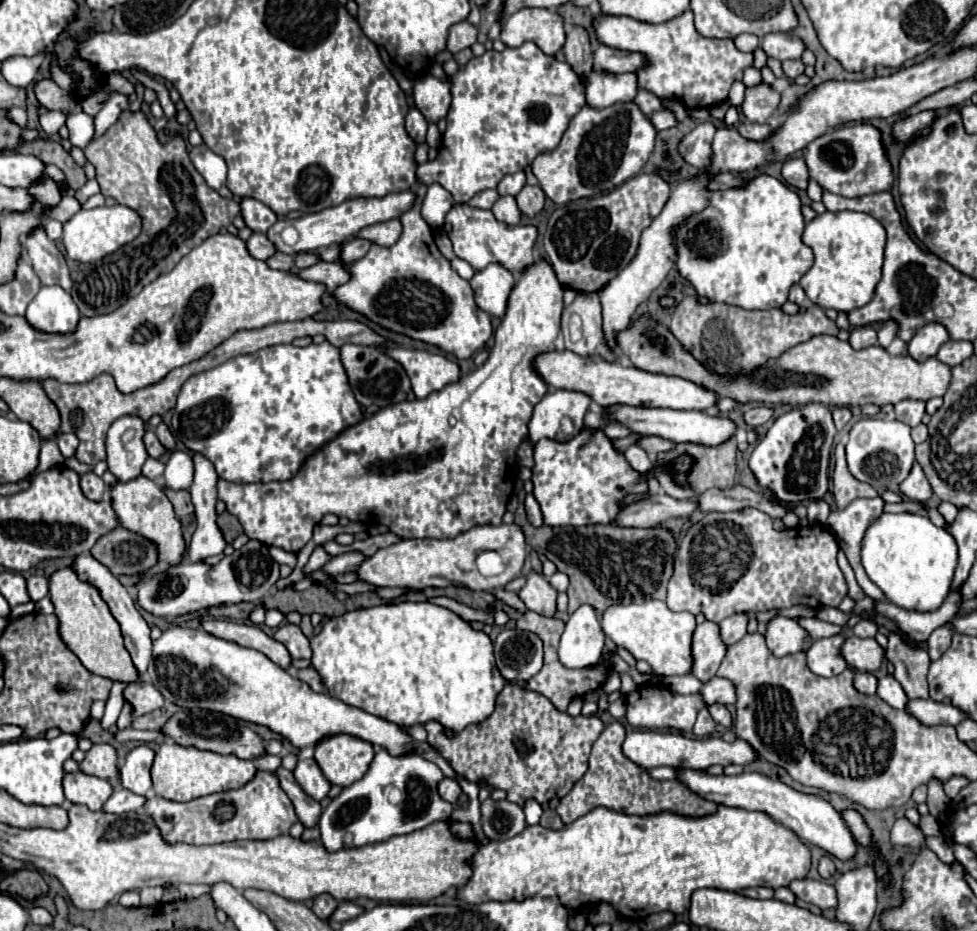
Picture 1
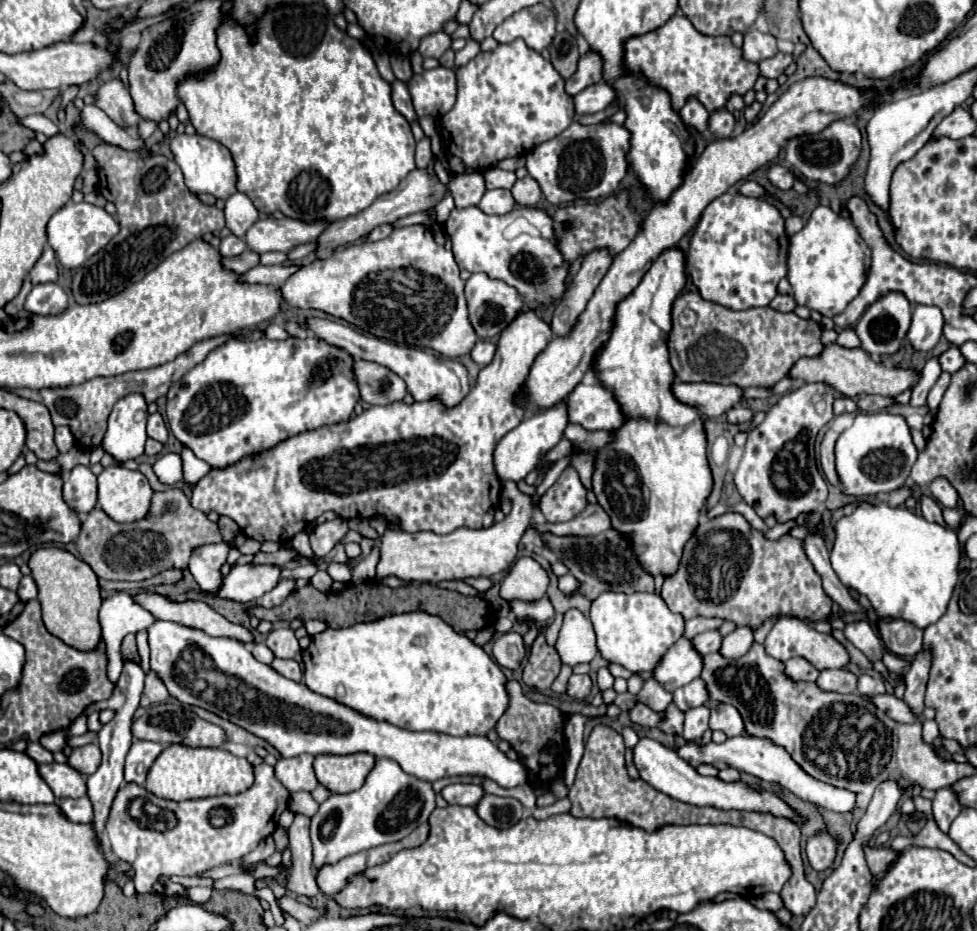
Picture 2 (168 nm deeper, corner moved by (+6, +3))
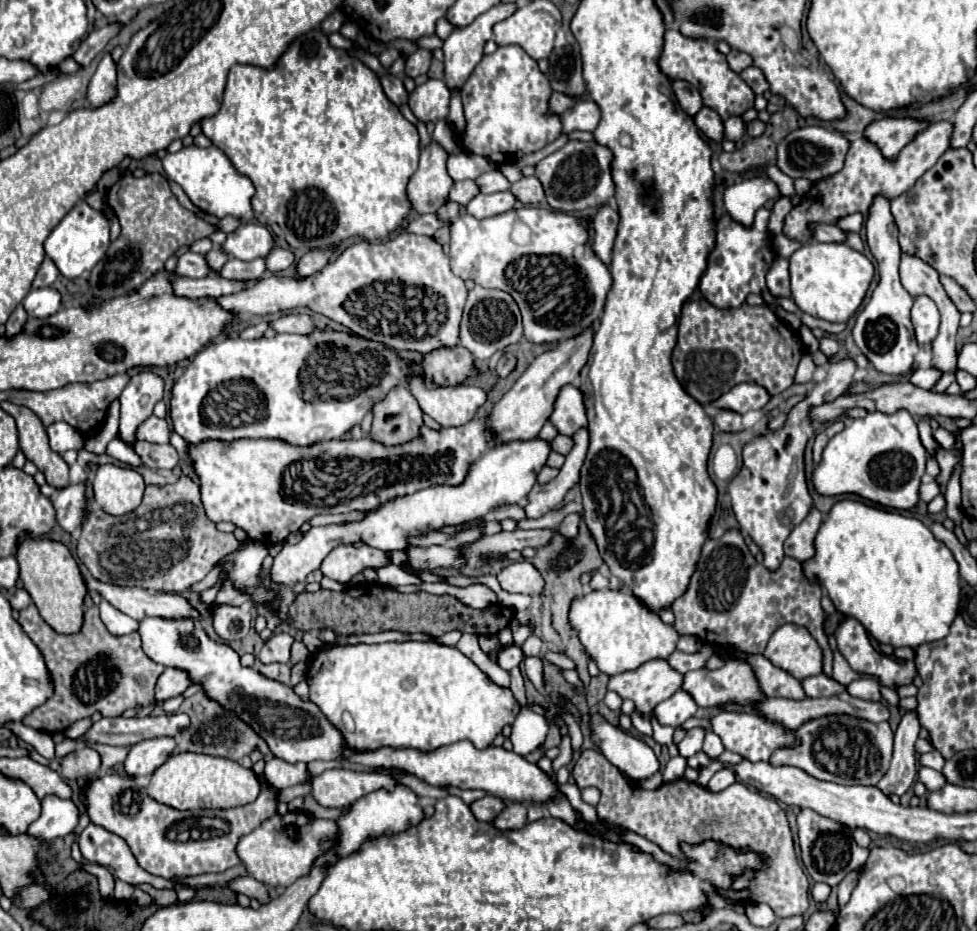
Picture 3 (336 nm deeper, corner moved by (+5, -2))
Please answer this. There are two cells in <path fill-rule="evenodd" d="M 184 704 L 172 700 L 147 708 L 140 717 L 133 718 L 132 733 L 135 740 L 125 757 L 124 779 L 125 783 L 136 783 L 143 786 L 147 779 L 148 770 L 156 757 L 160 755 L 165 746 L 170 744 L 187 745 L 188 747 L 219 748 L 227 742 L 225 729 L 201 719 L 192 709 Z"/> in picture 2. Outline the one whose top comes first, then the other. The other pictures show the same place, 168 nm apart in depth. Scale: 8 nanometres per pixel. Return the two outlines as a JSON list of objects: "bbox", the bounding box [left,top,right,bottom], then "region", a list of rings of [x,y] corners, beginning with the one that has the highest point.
[{"bbox":[132,700,228,748],"region":[[[170,700],[147,708],[147,711],[140,717],[133,718],[132,733],[134,738],[161,743],[164,747],[170,744],[179,744],[192,748],[219,748],[227,742],[228,736],[225,729],[201,719],[192,709],[183,705]]]},{"bbox":[123,738,163,786],"region":[[[135,738],[125,757],[123,773],[125,783],[136,783],[136,785],[143,786],[150,766],[163,751],[163,748],[161,743]]]}]

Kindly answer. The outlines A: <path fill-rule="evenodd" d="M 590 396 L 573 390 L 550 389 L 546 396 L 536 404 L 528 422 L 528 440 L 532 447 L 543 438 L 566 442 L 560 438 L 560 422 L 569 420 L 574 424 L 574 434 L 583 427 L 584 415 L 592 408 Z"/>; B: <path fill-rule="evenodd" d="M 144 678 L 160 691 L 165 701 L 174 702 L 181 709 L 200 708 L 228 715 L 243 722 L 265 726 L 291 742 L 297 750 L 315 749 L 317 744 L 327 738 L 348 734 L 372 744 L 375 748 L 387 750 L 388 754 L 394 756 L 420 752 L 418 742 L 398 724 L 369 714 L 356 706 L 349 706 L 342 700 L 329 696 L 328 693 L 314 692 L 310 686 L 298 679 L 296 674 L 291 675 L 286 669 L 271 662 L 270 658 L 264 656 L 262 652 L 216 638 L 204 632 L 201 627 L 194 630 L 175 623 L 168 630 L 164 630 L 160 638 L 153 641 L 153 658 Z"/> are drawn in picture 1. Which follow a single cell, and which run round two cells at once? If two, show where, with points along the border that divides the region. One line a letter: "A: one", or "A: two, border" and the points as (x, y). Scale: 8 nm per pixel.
A: one
B: one

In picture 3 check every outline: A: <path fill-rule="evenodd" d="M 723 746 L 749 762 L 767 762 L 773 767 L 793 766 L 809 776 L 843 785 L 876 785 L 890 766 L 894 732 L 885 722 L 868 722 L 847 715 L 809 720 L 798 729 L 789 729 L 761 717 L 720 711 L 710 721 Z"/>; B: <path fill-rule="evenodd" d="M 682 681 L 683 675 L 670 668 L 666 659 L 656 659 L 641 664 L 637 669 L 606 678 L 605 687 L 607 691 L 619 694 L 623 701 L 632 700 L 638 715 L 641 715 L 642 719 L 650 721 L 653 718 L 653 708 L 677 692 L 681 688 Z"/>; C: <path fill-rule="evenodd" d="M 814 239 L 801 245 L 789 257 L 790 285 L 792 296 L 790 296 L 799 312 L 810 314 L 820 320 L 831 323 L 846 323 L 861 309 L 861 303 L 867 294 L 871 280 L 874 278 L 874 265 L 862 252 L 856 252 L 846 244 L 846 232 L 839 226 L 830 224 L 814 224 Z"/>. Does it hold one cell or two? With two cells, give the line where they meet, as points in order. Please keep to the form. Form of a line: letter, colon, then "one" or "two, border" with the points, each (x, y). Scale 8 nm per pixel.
A: two, border (794, 729), (793, 732), (799, 738), (799, 745), (780, 748), (769, 760)
B: one
C: two, border (813, 240), (829, 242), (845, 243)

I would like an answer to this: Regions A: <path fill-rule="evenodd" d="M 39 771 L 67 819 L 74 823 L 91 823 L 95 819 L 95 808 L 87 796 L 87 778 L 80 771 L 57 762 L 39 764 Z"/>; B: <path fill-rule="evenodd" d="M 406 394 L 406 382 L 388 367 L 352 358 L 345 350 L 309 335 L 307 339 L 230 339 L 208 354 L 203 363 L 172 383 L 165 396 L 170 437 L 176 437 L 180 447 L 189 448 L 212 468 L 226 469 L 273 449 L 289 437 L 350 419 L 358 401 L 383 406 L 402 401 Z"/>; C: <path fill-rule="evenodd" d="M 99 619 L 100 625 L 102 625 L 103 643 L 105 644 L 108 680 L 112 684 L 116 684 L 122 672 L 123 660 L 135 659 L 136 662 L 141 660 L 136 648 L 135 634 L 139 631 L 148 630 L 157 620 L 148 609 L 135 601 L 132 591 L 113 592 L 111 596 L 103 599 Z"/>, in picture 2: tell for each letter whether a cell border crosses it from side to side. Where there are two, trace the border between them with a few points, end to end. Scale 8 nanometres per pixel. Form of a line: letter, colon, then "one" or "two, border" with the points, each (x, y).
A: two, border (86, 796), (71, 798), (57, 800)
B: two, border (353, 358), (351, 368), (360, 400)
C: two, border (134, 634), (129, 633), (121, 641), (120, 653), (123, 659)

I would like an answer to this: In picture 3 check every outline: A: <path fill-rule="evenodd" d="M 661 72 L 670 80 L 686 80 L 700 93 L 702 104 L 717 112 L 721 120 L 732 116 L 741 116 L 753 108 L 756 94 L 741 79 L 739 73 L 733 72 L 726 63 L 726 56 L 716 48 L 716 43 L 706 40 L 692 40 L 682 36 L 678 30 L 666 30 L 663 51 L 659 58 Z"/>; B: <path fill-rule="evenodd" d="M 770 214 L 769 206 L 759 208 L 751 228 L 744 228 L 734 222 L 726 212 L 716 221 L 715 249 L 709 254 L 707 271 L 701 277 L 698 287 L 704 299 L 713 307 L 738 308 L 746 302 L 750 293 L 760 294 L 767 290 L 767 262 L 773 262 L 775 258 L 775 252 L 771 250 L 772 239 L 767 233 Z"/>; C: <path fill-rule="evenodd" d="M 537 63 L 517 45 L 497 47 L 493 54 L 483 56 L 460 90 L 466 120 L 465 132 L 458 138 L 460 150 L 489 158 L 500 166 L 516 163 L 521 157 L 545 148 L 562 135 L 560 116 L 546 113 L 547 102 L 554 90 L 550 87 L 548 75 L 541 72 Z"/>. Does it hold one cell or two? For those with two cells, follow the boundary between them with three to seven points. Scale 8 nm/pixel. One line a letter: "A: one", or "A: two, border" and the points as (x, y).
A: one
B: one
C: one

